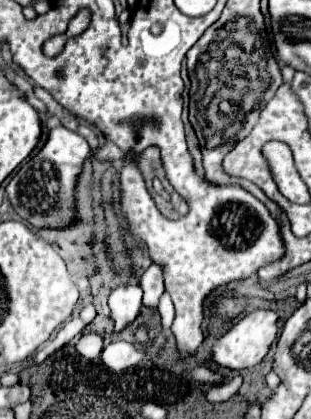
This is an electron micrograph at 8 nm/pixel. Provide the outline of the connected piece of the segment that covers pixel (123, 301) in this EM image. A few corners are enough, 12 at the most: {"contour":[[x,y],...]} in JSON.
{"contour":[[138,284],[112,291],[108,304],[114,328],[138,316],[143,291]]}

